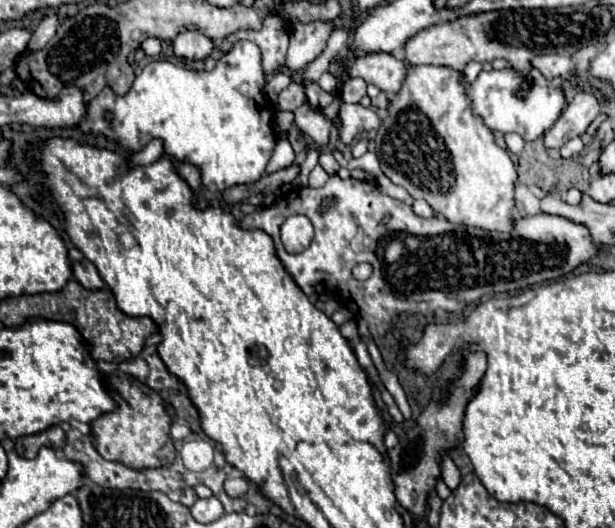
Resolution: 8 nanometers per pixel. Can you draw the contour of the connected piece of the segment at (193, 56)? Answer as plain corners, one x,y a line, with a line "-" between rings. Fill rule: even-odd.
183,31
173,39
175,55
189,61
203,61
211,55
213,49
213,41
207,39
201,31

